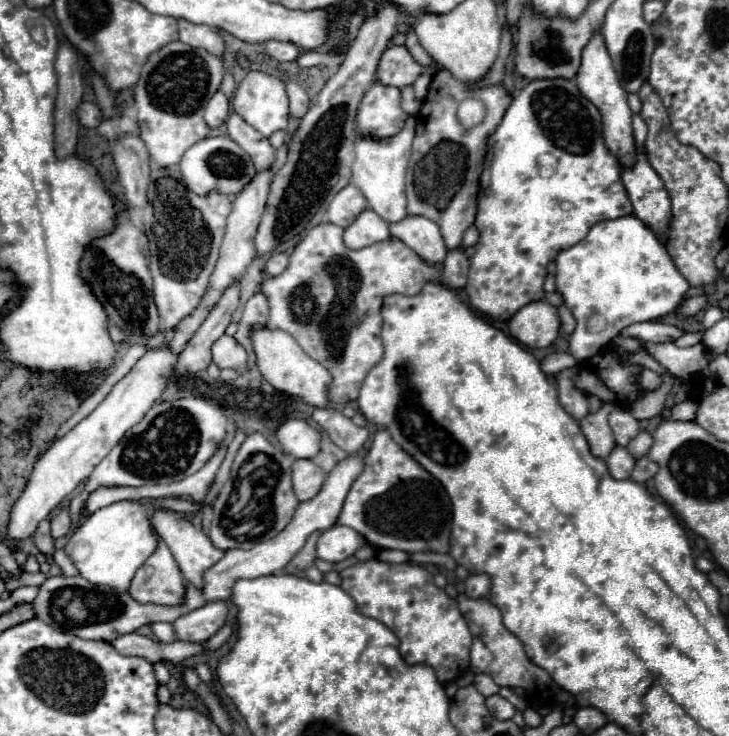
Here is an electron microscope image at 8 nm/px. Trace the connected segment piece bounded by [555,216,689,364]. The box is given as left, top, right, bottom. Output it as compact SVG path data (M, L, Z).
M623 216L595 224L589 234L575 246L563 250L557 256L557 292L563 296L565 306L577 318L577 328L569 338L569 352L581 364L609 344L625 326L635 322L647 322L671 314L689 290L689 282L677 272L669 252L657 240L653 230L635 216Z

